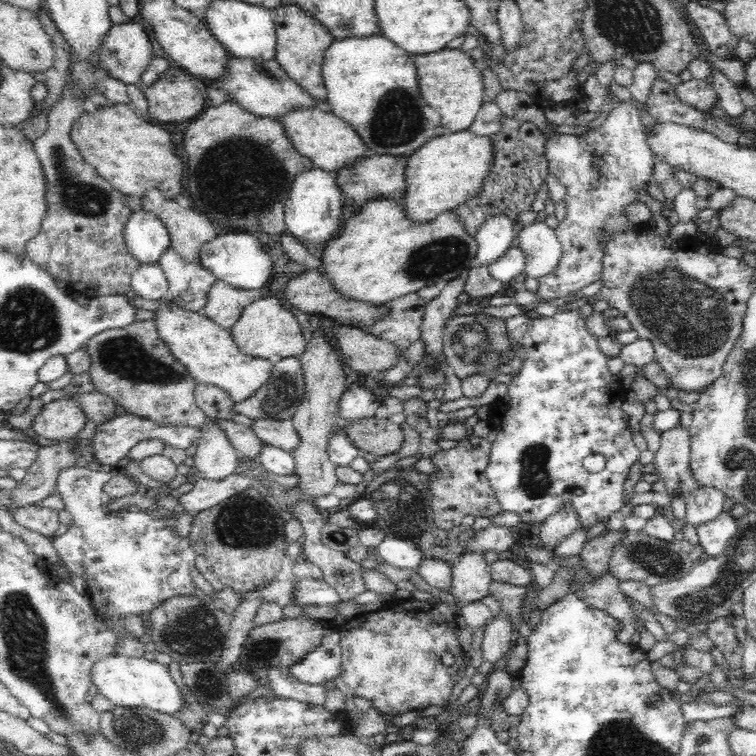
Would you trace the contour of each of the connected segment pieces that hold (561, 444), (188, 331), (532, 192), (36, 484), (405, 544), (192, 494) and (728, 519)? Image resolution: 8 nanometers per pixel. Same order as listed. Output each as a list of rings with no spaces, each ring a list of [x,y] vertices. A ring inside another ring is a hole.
[[[579,310],[572,312],[557,312],[551,317],[540,316],[538,318],[528,317],[526,314],[518,314],[518,316],[510,317],[506,319],[507,336],[513,342],[518,342],[524,352],[524,364],[522,364],[522,370],[516,374],[516,378],[512,380],[508,385],[508,392],[504,396],[502,402],[506,404],[500,404],[500,406],[491,406],[491,413],[494,416],[500,416],[504,418],[500,422],[500,432],[506,432],[506,434],[497,434],[496,439],[491,442],[490,458],[487,464],[485,473],[488,477],[491,487],[494,489],[495,496],[499,500],[502,511],[512,512],[520,516],[520,522],[526,524],[544,523],[550,516],[564,510],[566,506],[572,506],[578,514],[580,525],[584,530],[596,525],[599,521],[606,522],[610,515],[616,511],[619,511],[624,504],[624,490],[622,490],[622,484],[630,472],[630,466],[634,462],[638,462],[641,451],[636,447],[634,440],[632,439],[632,432],[630,431],[630,423],[628,423],[628,416],[622,410],[622,402],[627,390],[624,390],[617,381],[617,375],[613,375],[610,372],[608,366],[608,357],[604,355],[599,345],[599,339],[596,339],[590,330],[586,327],[586,321],[584,317],[580,315]],[[590,454],[603,454],[606,459],[605,467],[600,472],[590,473],[590,471],[584,469],[582,460]]]
[[[174,302],[156,312],[159,340],[166,343],[174,360],[182,363],[197,383],[218,386],[230,395],[230,400],[241,403],[248,400],[272,374],[273,364],[264,358],[250,357],[238,349],[229,330],[223,329],[202,312],[192,312]]]
[[[503,115],[500,132],[488,137],[492,139],[495,149],[493,166],[486,174],[480,192],[453,209],[460,215],[464,229],[472,235],[475,235],[481,224],[494,214],[505,214],[519,227],[518,216],[526,210],[532,210],[537,191],[551,174],[545,156],[546,135],[539,126],[532,122],[518,122]]]
[[[72,439],[41,446],[35,461],[26,469],[25,477],[10,490],[12,510],[40,505],[57,490],[58,470],[76,466],[76,446]]]
[[[385,537],[373,555],[387,568],[394,566],[414,571],[417,571],[424,559],[416,544],[399,537]]]
[[[232,473],[224,480],[198,479],[192,490],[188,494],[182,494],[178,502],[184,509],[184,513],[194,516],[240,494],[243,490],[250,488],[254,482],[255,480],[251,477],[237,473]]]
[[[722,512],[718,518],[697,527],[700,545],[704,549],[704,555],[711,559],[718,556],[726,549],[730,538],[734,537],[738,530],[738,519],[731,516],[730,512]]]

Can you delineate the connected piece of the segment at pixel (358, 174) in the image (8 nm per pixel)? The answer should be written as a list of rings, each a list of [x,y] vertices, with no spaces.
[[[374,154],[359,159],[358,162],[352,163],[351,166],[343,167],[335,173],[336,182],[340,185],[343,192],[342,200],[350,198],[352,202],[365,205],[367,202],[378,199],[397,199],[403,198],[406,194],[406,171],[408,160],[406,157],[394,157],[386,154]]]

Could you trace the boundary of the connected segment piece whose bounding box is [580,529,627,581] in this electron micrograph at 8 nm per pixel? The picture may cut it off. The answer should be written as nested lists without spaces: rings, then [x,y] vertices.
[[[626,529],[620,530],[620,532],[604,530],[599,536],[585,543],[580,554],[581,565],[595,577],[594,581],[604,576],[604,572],[609,568],[608,563],[612,559],[613,551],[626,536]]]

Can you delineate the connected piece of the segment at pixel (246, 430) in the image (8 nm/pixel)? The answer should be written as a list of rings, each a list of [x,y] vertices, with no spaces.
[[[210,418],[212,421],[216,421],[226,437],[236,451],[239,457],[245,456],[245,458],[255,458],[260,454],[260,450],[264,448],[266,444],[262,442],[256,433],[252,431],[252,428],[247,427],[241,423],[232,421],[232,419],[222,419],[222,418]]]

